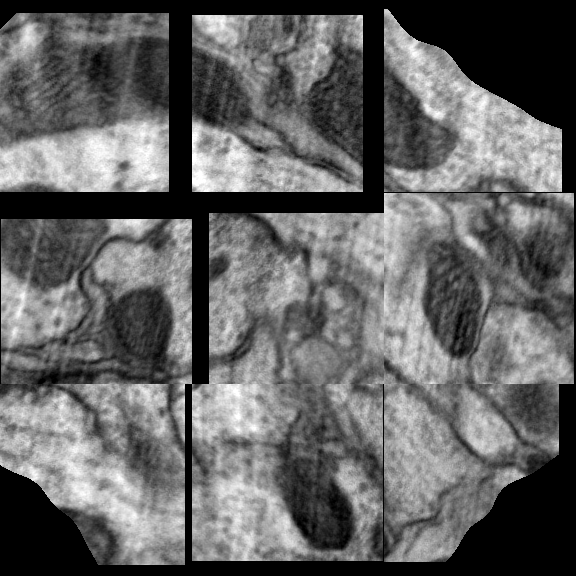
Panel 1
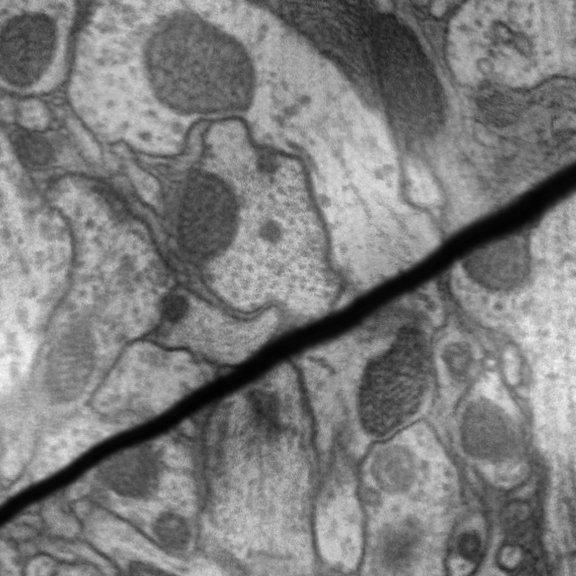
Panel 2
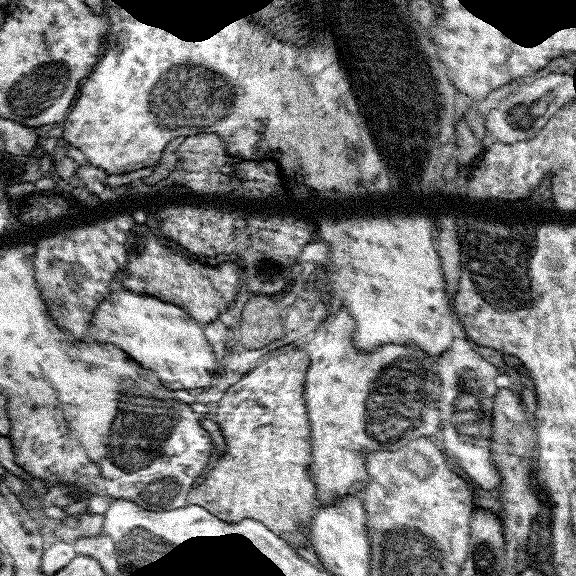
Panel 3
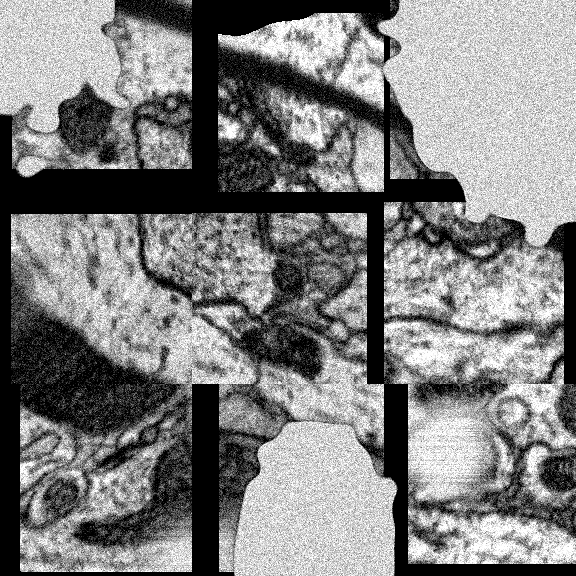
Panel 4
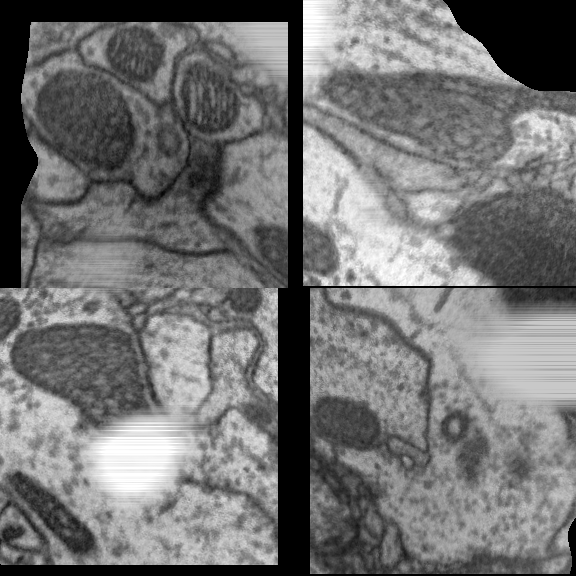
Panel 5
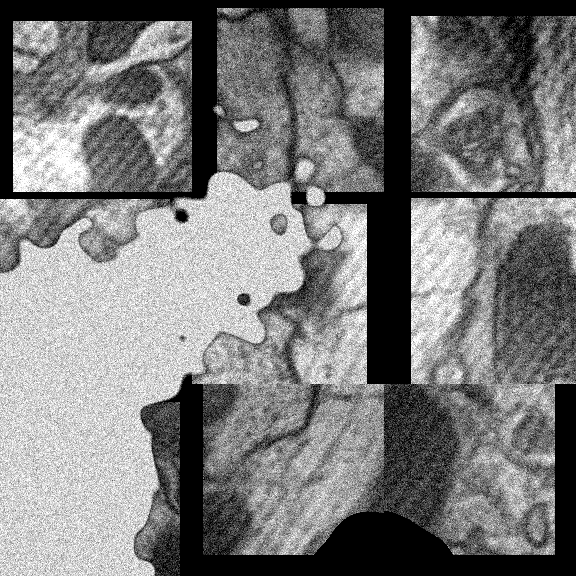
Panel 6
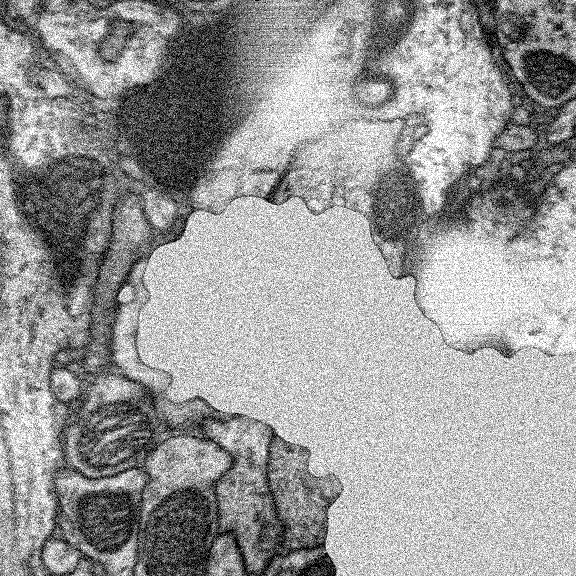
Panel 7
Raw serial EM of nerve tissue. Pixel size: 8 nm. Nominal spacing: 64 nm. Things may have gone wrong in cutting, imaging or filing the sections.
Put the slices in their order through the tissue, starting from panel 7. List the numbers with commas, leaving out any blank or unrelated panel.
7, 5, 4, 6, 3, 1, 2

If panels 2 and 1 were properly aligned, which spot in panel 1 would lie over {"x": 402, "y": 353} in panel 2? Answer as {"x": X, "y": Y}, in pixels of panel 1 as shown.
{"x": 437, "y": 263}

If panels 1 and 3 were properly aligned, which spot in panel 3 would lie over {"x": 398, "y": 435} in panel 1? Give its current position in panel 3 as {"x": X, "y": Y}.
{"x": 261, "y": 457}

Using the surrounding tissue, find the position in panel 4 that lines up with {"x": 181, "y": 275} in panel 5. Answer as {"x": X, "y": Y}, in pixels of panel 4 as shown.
{"x": 416, "y": 295}

